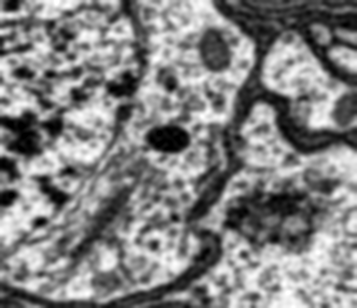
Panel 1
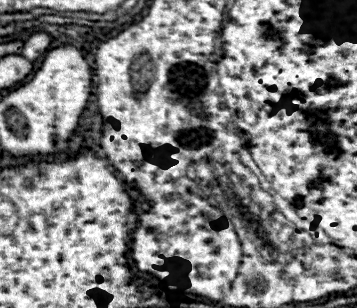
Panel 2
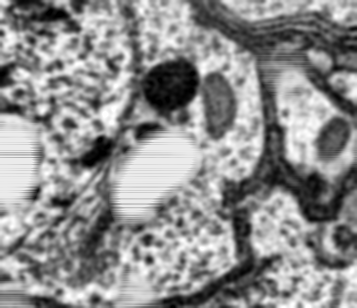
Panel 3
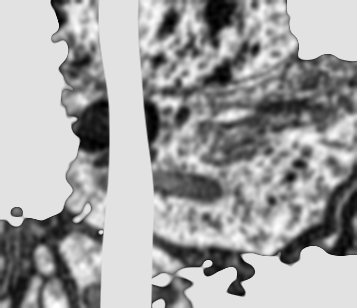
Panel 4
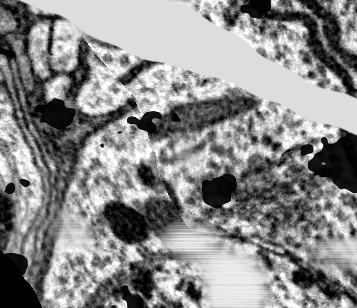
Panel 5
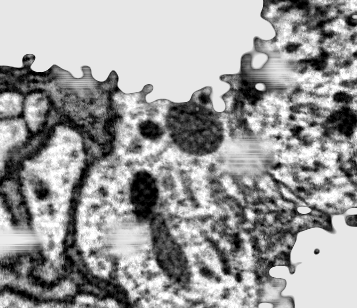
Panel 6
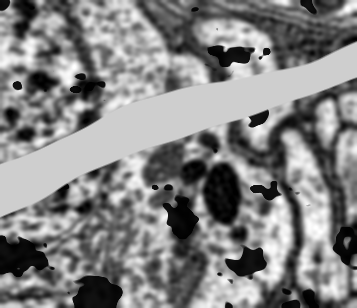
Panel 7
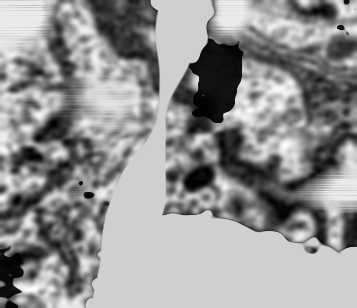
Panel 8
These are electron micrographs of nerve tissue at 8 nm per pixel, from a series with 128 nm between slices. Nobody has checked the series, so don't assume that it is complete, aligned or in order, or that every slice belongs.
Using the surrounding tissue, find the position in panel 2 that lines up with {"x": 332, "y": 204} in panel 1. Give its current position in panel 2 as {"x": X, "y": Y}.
{"x": 24, "y": 204}

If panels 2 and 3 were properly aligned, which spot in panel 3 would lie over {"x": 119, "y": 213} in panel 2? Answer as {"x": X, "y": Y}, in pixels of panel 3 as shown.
{"x": 237, "y": 213}

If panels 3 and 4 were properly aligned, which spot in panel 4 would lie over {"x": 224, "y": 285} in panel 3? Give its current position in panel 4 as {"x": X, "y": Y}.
{"x": 300, "y": 240}

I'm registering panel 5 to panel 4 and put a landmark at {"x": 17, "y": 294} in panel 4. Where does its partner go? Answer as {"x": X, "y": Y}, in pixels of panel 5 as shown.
{"x": 9, "y": 67}

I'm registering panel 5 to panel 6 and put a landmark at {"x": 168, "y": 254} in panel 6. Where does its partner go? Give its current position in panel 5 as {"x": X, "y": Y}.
{"x": 251, "y": 103}

